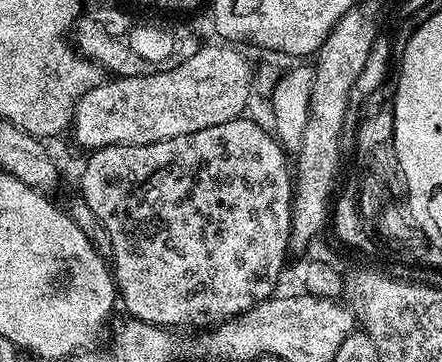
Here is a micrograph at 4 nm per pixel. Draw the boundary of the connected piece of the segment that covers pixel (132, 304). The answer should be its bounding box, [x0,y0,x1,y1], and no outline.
[79,117,295,329]

